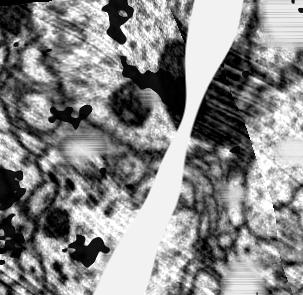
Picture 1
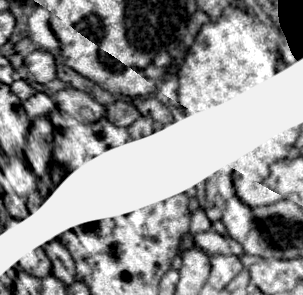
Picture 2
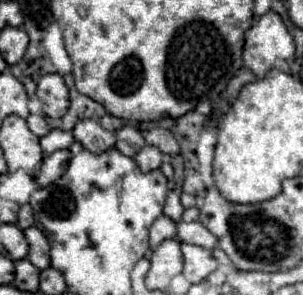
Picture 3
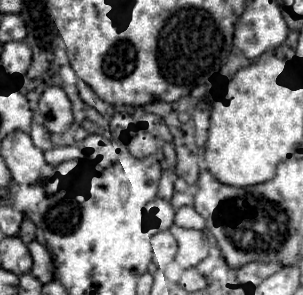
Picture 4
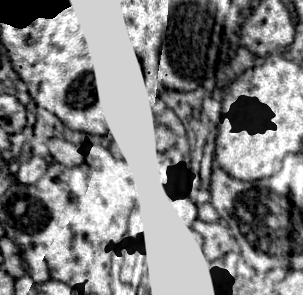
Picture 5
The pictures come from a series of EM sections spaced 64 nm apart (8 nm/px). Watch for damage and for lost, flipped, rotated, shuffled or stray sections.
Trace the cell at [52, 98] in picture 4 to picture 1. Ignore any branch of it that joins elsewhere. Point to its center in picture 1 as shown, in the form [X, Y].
[35, 107]

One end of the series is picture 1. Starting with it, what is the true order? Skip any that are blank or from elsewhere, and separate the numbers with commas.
1, 2, 3, 4, 5

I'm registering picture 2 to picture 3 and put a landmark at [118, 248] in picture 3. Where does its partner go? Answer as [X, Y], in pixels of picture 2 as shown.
[142, 261]

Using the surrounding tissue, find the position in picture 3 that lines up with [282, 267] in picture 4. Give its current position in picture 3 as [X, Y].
[288, 281]

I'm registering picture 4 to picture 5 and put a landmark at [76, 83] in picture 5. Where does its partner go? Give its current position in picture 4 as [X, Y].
[111, 47]

